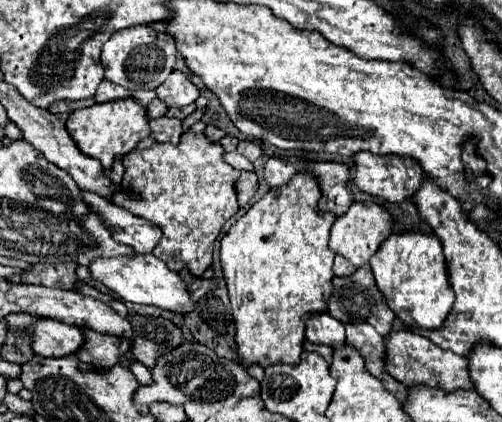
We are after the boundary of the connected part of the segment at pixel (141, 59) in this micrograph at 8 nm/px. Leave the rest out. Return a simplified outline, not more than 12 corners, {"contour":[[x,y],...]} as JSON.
{"contour":[[148,24],[102,46],[104,78],[154,90],[174,70],[172,38]]}

